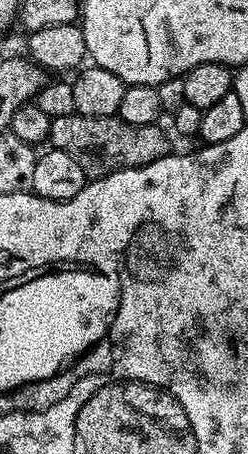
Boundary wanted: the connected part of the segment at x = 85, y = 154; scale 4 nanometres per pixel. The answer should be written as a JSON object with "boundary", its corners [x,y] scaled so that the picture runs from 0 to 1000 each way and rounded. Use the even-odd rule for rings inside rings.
{"boundary":[[[302,247],[214,258],[190,317],[234,333],[266,333],[266,341],[286,341],[310,355],[315,368],[331,368],[331,377],[359,394],[383,394],[444,385],[460,377],[589,368],[589,359],[621,359],[681,344],[702,322],[645,282],[641,273],[569,280],[540,271],[508,271],[508,262],[476,253],[383,258]]]}

